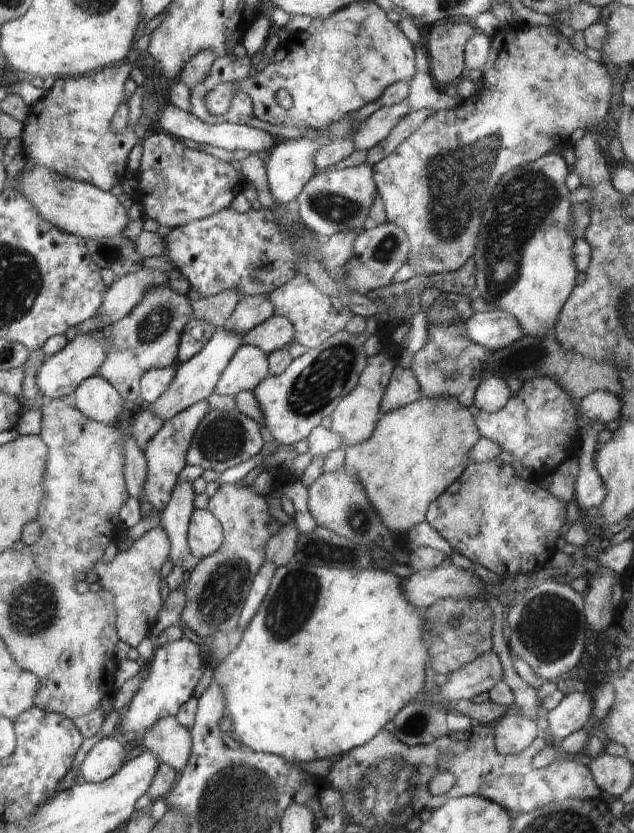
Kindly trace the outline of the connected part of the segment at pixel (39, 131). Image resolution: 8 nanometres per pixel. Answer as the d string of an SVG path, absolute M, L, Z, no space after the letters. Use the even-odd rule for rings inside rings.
M122 63L82 78L55 78L52 88L30 105L29 117L23 122L21 132L22 152L36 165L46 165L65 177L110 192L127 172L126 160L130 150L136 142L141 142L134 128L150 89L141 85L130 96L125 95L125 82L132 68L132 65ZM122 103L129 106L129 125L123 133L116 134L110 123Z

